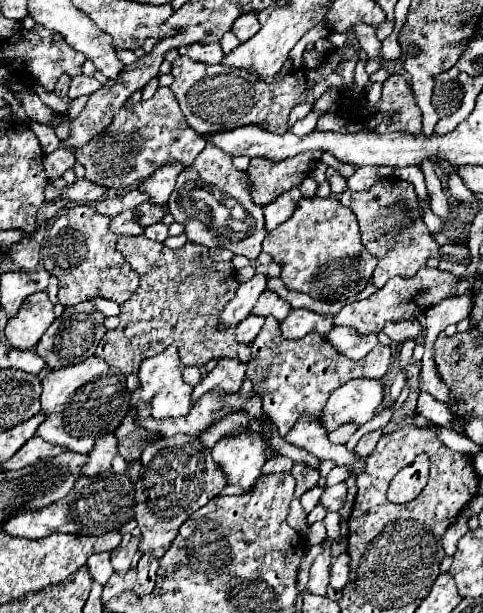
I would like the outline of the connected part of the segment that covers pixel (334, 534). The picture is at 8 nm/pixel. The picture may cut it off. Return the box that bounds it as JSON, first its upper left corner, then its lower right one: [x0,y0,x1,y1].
[325,513,347,543]

